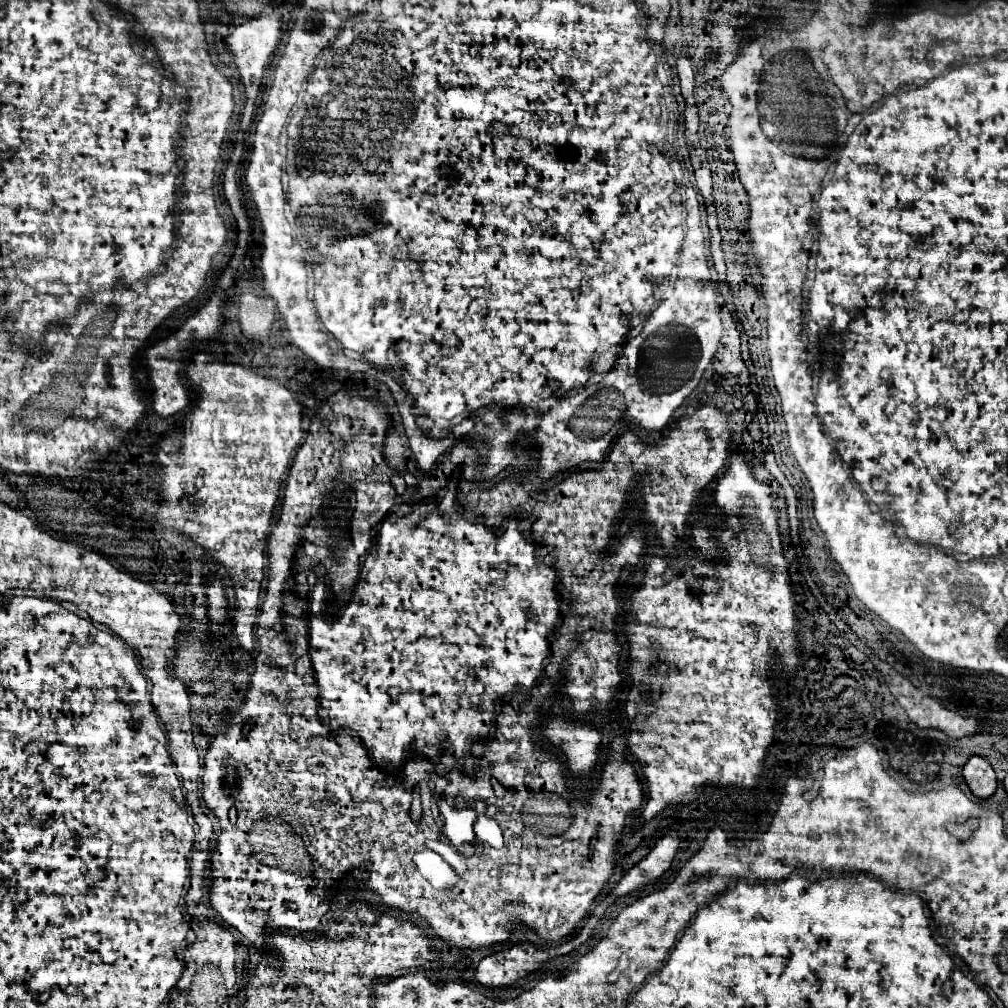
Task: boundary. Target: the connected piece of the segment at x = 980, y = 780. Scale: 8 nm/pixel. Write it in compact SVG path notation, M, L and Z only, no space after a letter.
M973 755L965 767L963 767L963 779L969 785L971 793L977 799L989 799L995 789L997 789L997 781L995 781L995 771L991 769L991 765L987 763L987 759Z

